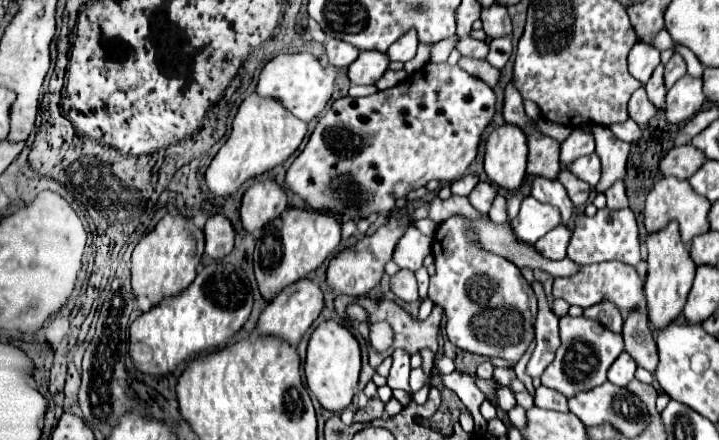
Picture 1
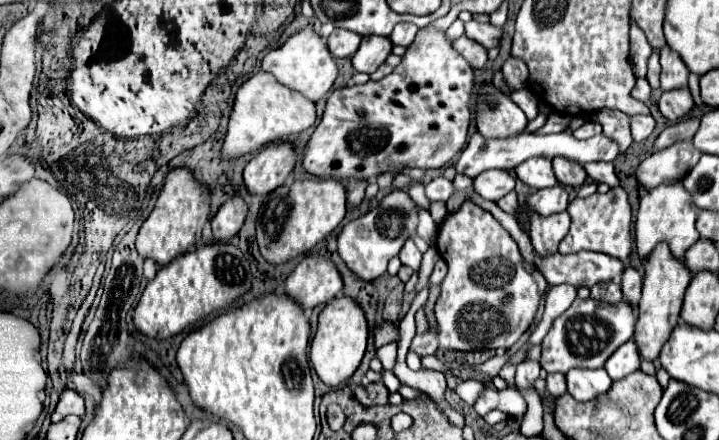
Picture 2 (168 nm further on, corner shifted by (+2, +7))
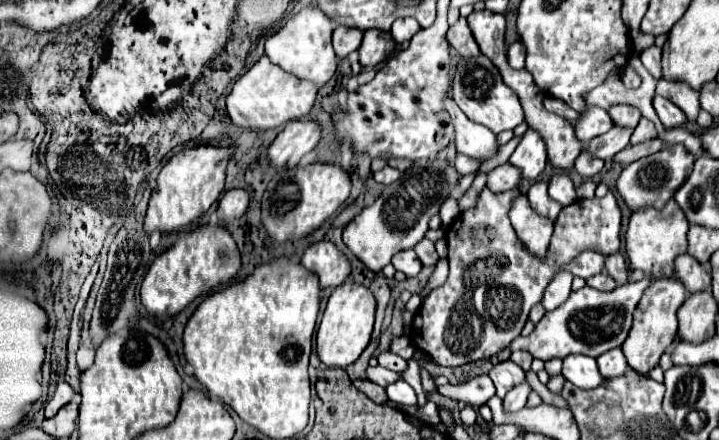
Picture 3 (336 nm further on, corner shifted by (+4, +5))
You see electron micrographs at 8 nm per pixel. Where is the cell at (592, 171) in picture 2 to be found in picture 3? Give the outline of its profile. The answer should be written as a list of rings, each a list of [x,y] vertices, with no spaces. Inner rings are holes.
[[[587,147],[581,149],[579,157],[575,159],[575,171],[581,175],[581,177],[595,177],[599,171],[603,169],[603,161],[601,159],[595,159]]]

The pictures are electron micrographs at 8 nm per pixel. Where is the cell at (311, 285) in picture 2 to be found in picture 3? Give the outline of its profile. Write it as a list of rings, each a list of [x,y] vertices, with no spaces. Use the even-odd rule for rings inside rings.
[[[331,241],[313,243],[303,253],[301,263],[303,263],[303,267],[307,267],[319,275],[319,285],[323,289],[339,287],[351,275],[349,259]]]

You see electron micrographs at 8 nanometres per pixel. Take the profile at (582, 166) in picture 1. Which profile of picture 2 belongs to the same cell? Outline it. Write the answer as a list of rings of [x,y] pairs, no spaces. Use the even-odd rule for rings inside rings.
[[[567,131],[557,133],[557,135],[523,133],[521,137],[513,137],[513,141],[485,141],[481,137],[481,133],[475,133],[471,137],[469,145],[463,149],[459,161],[455,163],[455,169],[457,169],[457,173],[473,179],[487,169],[503,169],[503,171],[515,169],[519,163],[527,161],[529,157],[547,157],[547,159],[563,157],[563,159],[569,159],[573,163],[585,165],[585,163],[593,163],[593,161],[613,161],[617,157],[617,145],[613,145],[613,141],[609,141],[605,135],[591,137],[591,139],[585,139],[585,141],[577,141]]]

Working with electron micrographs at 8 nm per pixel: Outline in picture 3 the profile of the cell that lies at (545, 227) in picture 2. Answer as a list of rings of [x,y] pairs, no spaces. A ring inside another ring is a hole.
[[[535,181],[535,183],[531,185],[529,193],[527,193],[527,199],[529,199],[531,207],[533,207],[539,215],[545,215],[545,217],[549,217],[549,219],[555,221],[557,215],[559,215],[559,211],[561,211],[563,207],[549,197],[547,187],[549,187],[547,181]]]

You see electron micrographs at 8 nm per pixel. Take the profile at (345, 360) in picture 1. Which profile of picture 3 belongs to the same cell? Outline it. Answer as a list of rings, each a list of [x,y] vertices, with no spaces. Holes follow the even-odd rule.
[[[351,279],[339,285],[331,293],[327,301],[327,309],[317,329],[317,355],[327,367],[347,367],[353,361],[357,361],[357,357],[369,345],[373,321],[375,321],[375,307],[377,307],[377,301],[371,289]]]

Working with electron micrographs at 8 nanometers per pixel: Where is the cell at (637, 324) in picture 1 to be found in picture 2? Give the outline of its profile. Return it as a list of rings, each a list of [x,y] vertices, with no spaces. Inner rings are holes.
[[[625,269],[625,277],[623,277],[623,299],[637,311],[639,307],[639,299],[641,299],[641,275],[635,269]]]

